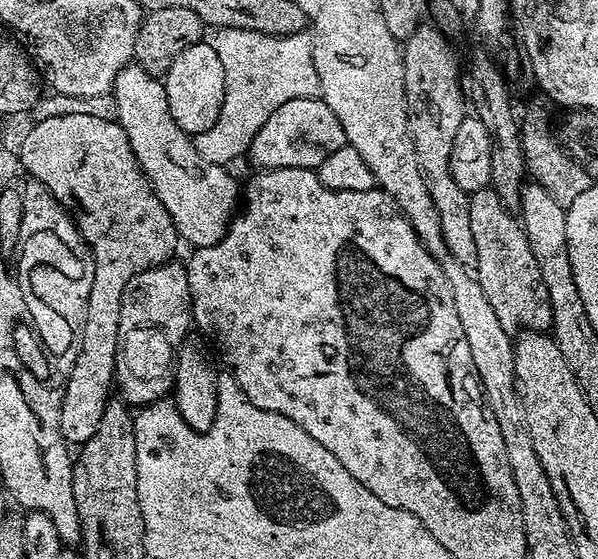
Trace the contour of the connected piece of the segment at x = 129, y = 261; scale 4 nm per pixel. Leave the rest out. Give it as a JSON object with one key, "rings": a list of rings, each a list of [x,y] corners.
{"rings":[[[51,116],[32,124],[25,143],[19,146],[21,163],[58,202],[68,203],[69,197],[77,201],[77,229],[93,253],[91,296],[79,335],[81,351],[76,351],[61,401],[61,434],[66,442],[80,444],[95,436],[95,428],[103,420],[103,408],[115,386],[123,288],[139,272],[170,261],[179,239],[167,208],[155,196],[139,160],[135,160],[135,152],[131,152],[127,132],[123,132],[116,120],[99,120],[99,116]]]}

